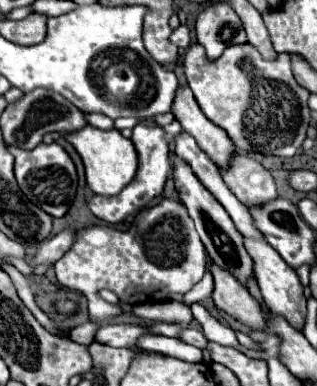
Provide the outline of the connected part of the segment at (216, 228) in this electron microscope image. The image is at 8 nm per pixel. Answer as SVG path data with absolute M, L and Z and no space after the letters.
M178 155L172 157L174 163L174 187L178 191L180 201L184 203L184 207L188 209L188 215L194 219L196 223L196 231L210 255L212 261L216 261L216 265L230 269L232 273L236 273L236 279L246 285L248 277L252 277L252 259L248 257L244 243L242 243L242 235L238 233L238 229L232 225L232 219L228 217L226 209L218 203L218 199L200 183L200 179L194 175L194 171L186 165L186 161L182 161Z

